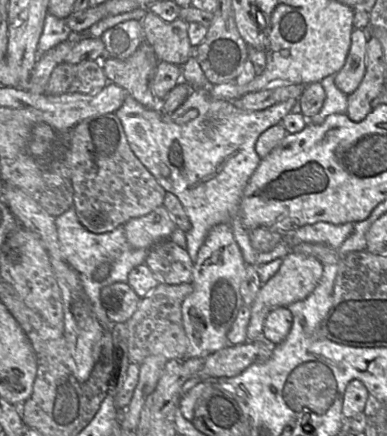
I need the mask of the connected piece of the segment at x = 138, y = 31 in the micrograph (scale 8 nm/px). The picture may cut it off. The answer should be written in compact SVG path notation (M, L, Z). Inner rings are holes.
M132 21L107 29L100 37L105 45L103 58L127 59L145 41L142 25Z

